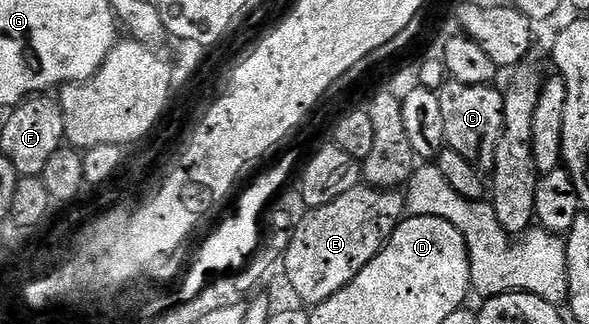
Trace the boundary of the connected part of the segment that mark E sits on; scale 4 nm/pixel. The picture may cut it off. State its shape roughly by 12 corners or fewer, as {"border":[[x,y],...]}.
{"border":[[355,185],[295,222],[282,258],[321,305],[380,254],[403,192]]}

